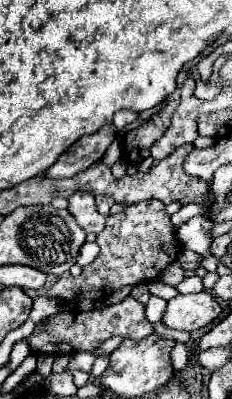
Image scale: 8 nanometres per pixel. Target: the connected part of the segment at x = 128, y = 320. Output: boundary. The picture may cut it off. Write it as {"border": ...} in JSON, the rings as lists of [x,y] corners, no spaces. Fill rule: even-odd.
{"border":[[[133,297],[123,299],[117,305],[93,309],[93,311],[59,311],[43,321],[37,323],[35,331],[25,339],[29,343],[29,349],[35,353],[75,353],[75,351],[93,351],[103,343],[105,339],[113,335],[123,335],[127,339],[145,339],[153,333],[153,325],[145,319],[145,307],[135,301]]]}

